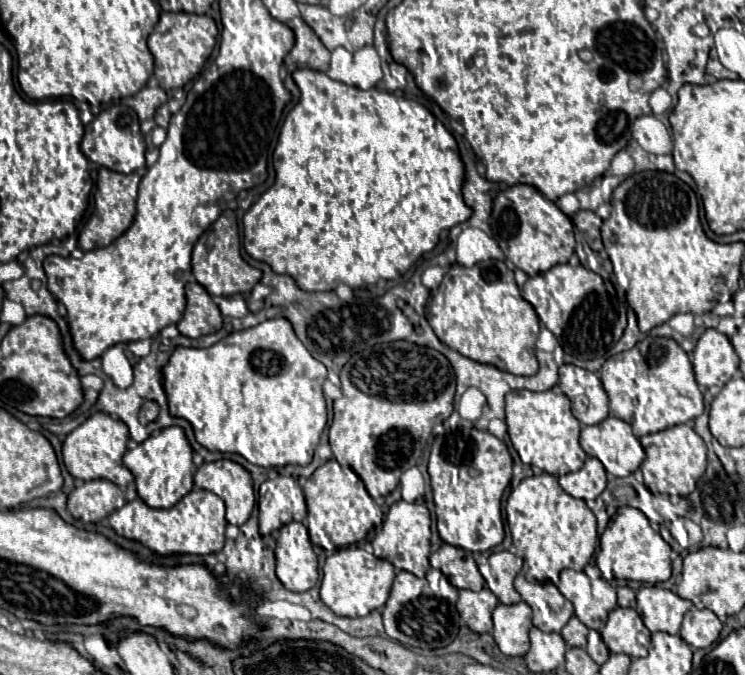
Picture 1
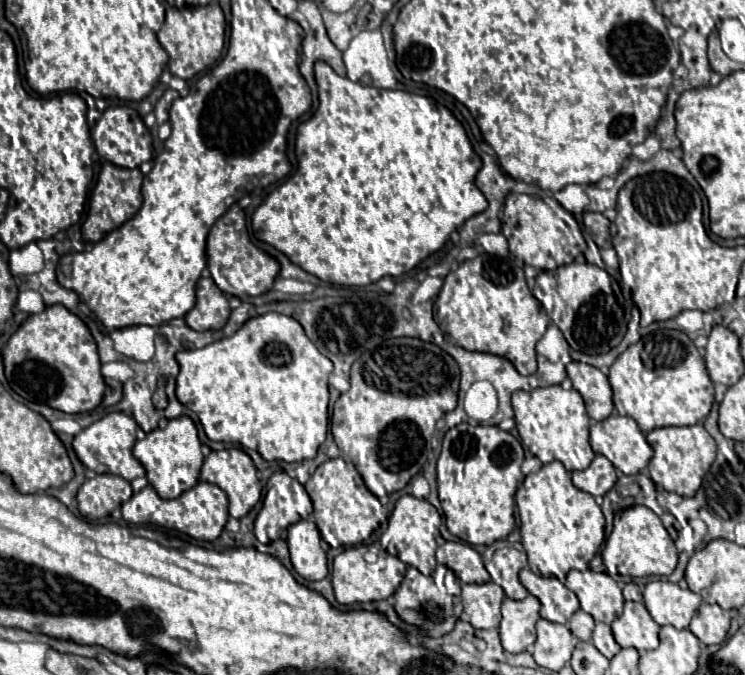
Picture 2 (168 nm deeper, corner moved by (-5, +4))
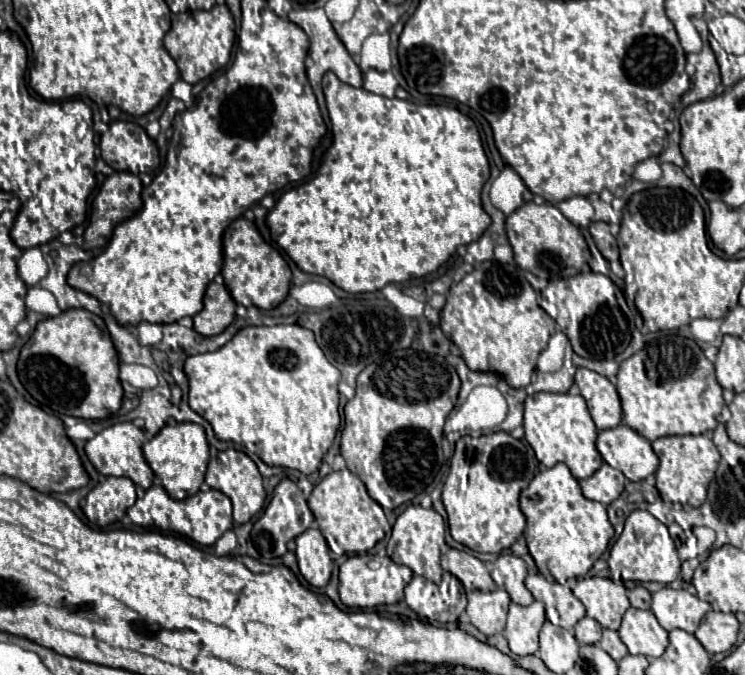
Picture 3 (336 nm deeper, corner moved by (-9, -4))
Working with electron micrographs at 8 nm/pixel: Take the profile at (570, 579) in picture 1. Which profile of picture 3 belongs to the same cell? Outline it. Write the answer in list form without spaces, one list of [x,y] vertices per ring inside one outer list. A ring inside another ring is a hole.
[[[578,578],[572,592],[584,604],[586,616],[594,618],[602,628],[618,630],[624,612],[630,608],[626,588],[614,584],[610,578]]]

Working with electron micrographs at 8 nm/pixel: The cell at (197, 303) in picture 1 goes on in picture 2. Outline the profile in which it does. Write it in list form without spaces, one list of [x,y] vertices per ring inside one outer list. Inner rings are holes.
[[[202,276],[196,286],[196,306],[184,316],[192,330],[220,330],[230,316],[226,296],[214,286],[210,276]]]

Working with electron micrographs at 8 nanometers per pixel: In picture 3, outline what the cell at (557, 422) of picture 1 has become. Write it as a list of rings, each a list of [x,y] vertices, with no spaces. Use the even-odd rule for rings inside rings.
[[[532,394],[526,398],[524,406],[524,430],[526,440],[534,448],[536,458],[552,468],[558,462],[564,462],[574,478],[588,478],[602,466],[602,456],[596,450],[598,430],[590,418],[586,408],[586,400],[582,396],[572,394]]]

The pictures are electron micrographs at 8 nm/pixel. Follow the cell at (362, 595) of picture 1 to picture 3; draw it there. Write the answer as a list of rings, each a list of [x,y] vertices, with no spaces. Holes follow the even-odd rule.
[[[370,553],[350,556],[340,566],[340,600],[350,608],[372,608],[380,604],[396,604],[404,600],[404,588],[412,580],[414,572],[408,566],[394,564],[388,556]]]

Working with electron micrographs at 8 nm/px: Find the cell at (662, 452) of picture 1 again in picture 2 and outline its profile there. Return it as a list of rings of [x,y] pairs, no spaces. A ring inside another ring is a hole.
[[[694,424],[694,426],[682,426],[682,428],[678,426],[656,428],[646,434],[646,440],[654,450],[654,456],[648,464],[652,482],[664,488],[666,492],[676,492],[680,496],[694,496],[702,484],[702,478],[706,476],[706,472],[710,470],[716,458],[716,442],[704,430],[704,426]]]

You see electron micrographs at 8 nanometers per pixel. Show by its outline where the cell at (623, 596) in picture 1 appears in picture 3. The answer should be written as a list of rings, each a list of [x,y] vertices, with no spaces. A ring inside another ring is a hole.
[[[638,584],[634,590],[628,592],[628,598],[630,598],[630,604],[632,604],[634,608],[648,610],[648,608],[650,608],[650,598],[652,598],[652,594],[650,594],[644,586]]]

